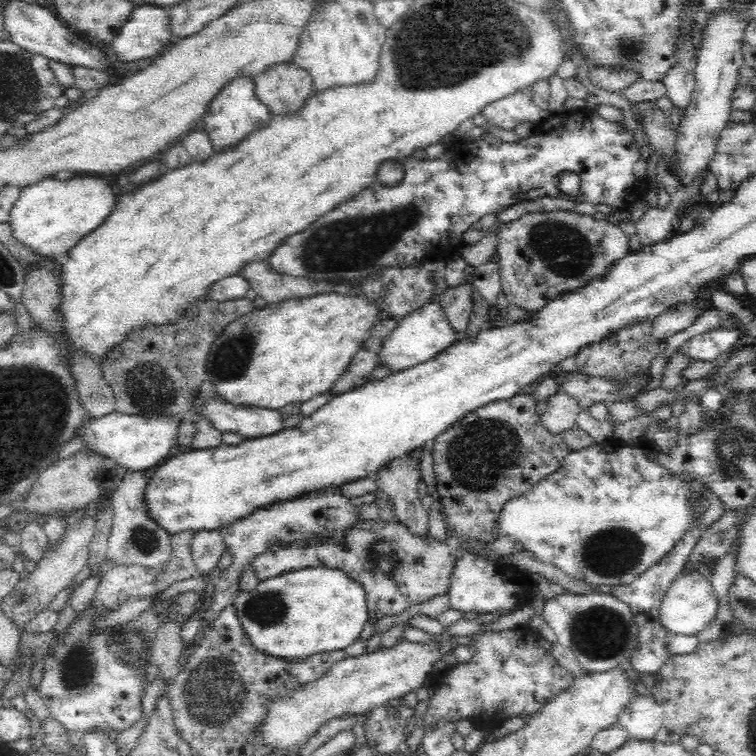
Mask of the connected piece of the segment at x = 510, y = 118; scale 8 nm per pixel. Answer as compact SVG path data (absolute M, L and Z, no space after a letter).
M532 88L504 100L494 102L481 112L486 118L486 128L494 126L500 130L513 131L524 122L544 121L549 113L540 110L532 101Z

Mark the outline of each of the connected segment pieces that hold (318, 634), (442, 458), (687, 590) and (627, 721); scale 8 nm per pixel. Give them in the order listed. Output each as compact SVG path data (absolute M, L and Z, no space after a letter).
M326 565L307 566L261 581L250 591L240 591L234 599L238 619L256 649L271 657L304 659L314 654L344 650L360 638L364 624L370 619L366 587L351 578L345 570Z
M516 394L512 398L490 402L478 410L470 411L464 418L444 430L432 443L433 473L440 497L440 512L445 528L459 538L494 542L491 522L500 509L512 498L528 492L545 476L562 466L563 460L573 450L562 435L546 433L536 415L538 400L534 394Z
M683 572L669 586L660 604L660 620L672 637L691 638L702 632L716 616L718 610L717 593L712 589L711 580L700 572Z
M638 695L618 714L617 723L630 738L652 740L663 727L664 711L652 696Z

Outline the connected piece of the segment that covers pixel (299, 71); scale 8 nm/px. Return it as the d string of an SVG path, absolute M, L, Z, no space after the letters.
M291 60L270 65L253 79L257 98L274 115L291 115L314 93L308 71Z

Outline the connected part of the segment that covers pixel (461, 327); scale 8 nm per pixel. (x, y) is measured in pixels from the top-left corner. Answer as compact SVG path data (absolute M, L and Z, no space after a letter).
M465 285L448 287L440 294L440 307L444 319L454 333L462 336L466 333L472 314L472 290L474 286Z

